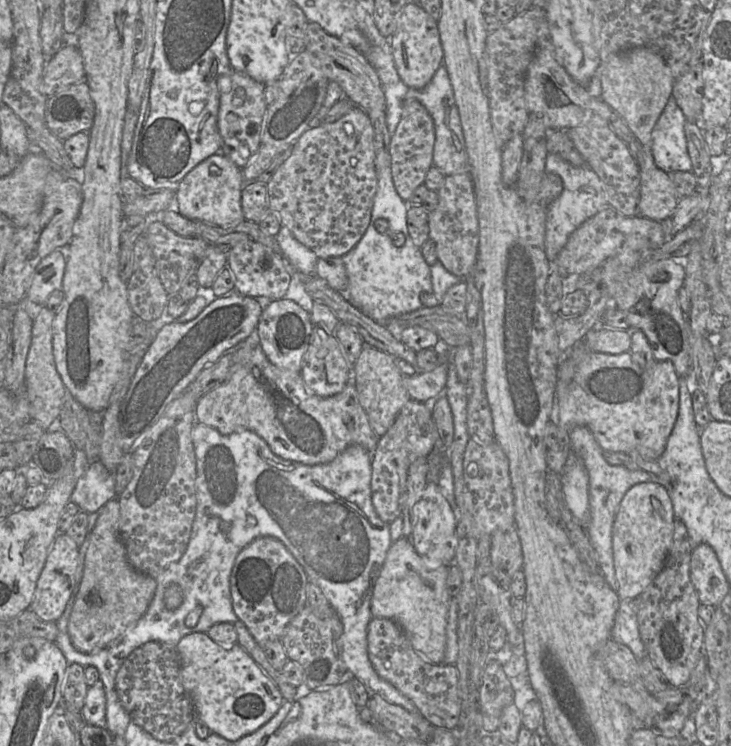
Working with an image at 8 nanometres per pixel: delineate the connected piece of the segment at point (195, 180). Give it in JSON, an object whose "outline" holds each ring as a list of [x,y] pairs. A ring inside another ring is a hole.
{"outline":[[[215,153],[198,165],[175,186],[175,209],[182,216],[196,222],[233,227],[244,219],[241,191],[245,184],[241,169],[223,153]]]}

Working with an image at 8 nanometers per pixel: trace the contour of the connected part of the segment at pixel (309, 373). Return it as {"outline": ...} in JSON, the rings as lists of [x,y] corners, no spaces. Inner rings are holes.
{"outline":[[[313,324],[300,374],[307,389],[324,398],[339,394],[352,380],[352,365],[337,338],[325,325]]]}

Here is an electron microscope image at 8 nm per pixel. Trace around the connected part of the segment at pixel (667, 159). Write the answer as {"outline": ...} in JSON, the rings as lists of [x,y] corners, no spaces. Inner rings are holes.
{"outline":[[[671,95],[652,131],[655,165],[666,173],[692,171],[684,132],[686,118]]]}

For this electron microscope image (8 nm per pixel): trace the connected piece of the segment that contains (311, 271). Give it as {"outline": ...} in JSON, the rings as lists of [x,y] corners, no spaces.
{"outline":[[[281,226],[276,240],[285,259],[297,272],[303,275],[315,275],[319,258],[308,247],[300,243],[287,227]]]}

